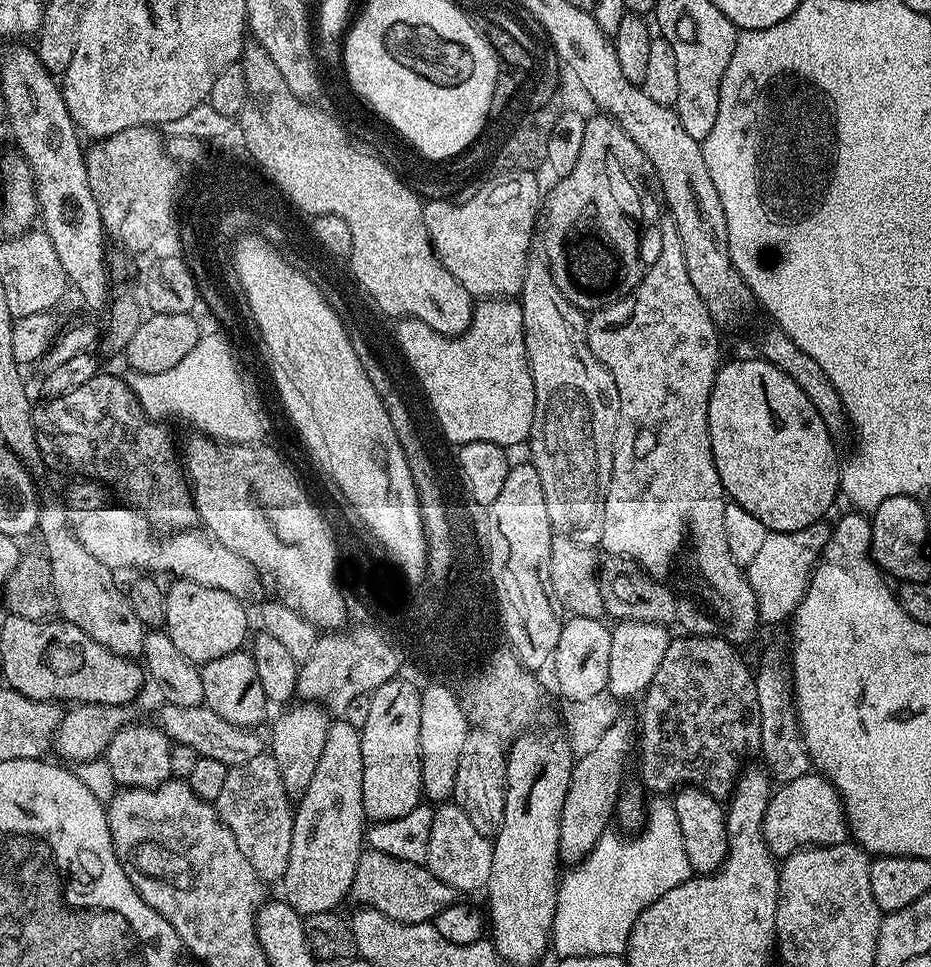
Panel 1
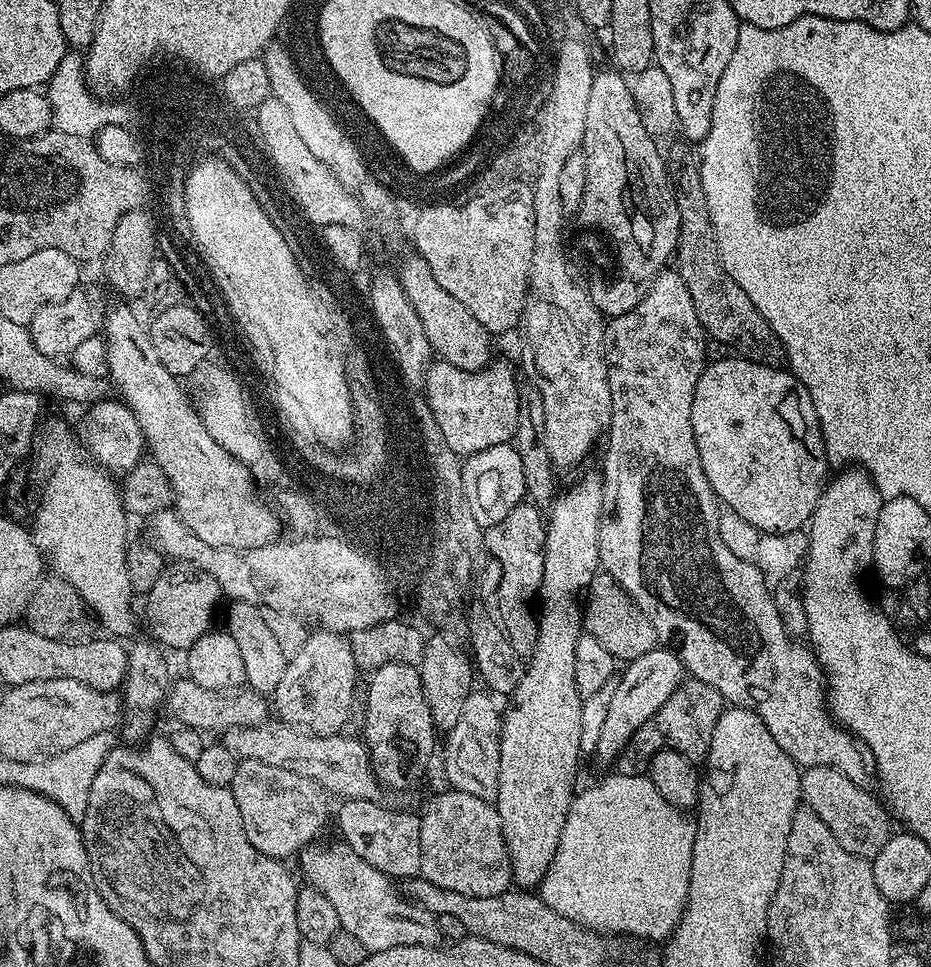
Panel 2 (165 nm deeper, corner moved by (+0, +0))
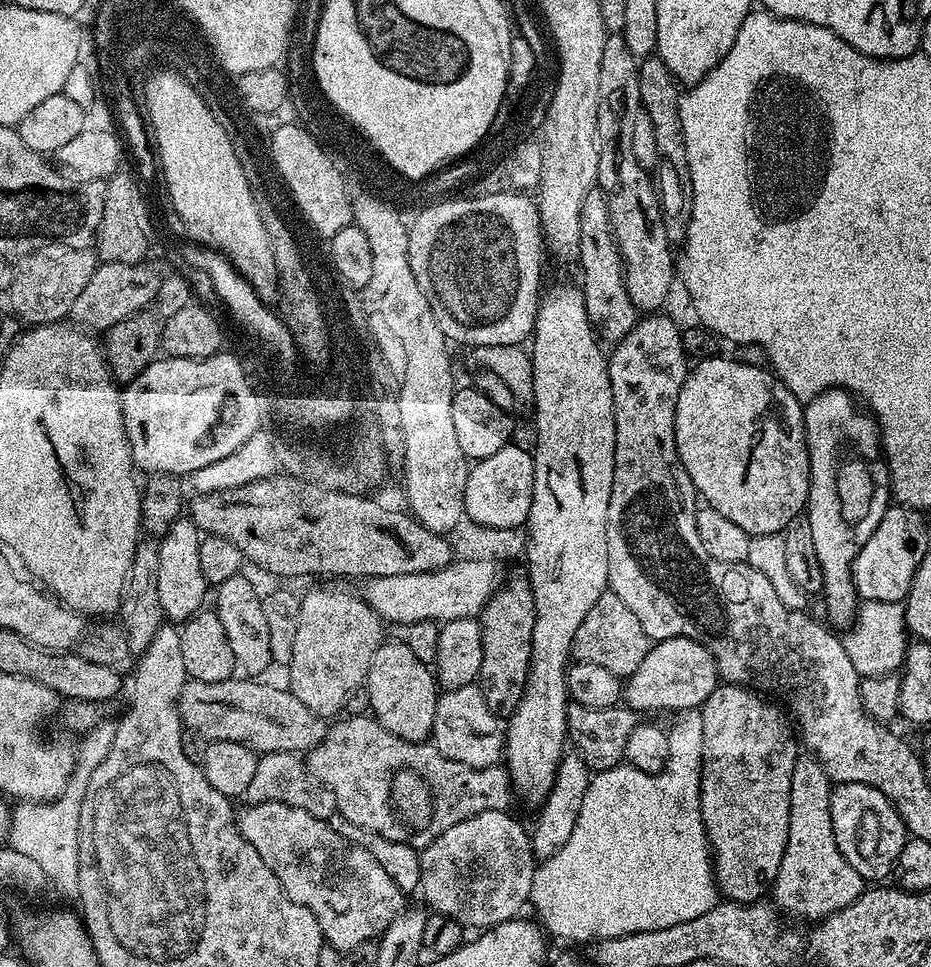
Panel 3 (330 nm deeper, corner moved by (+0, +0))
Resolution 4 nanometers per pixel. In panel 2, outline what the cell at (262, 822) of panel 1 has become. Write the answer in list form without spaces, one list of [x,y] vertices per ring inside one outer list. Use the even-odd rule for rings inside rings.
[[[241,760],[238,766],[237,773],[234,774],[234,782],[230,785],[232,793],[234,794],[234,802],[238,802],[238,814],[242,814],[242,826],[246,830],[246,838],[250,838],[250,842],[257,848],[262,854],[266,854],[270,858],[275,860],[287,861],[288,856],[295,857],[297,854],[304,851],[309,844],[313,843],[317,839],[316,836],[324,828],[324,823],[329,823],[330,820],[330,808],[328,812],[328,800],[330,801],[329,793],[325,792],[324,787],[318,782],[314,782],[310,778],[302,778],[302,774],[294,774],[294,770],[282,770],[278,766],[266,766],[266,762],[261,760]]]

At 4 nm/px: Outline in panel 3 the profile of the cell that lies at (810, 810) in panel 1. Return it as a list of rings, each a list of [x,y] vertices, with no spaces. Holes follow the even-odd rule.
[[[862,782],[836,784],[830,794],[830,822],[834,826],[834,842],[838,842],[842,858],[858,870],[864,881],[884,882],[887,876],[893,875],[902,846],[910,837],[898,810],[882,790]]]

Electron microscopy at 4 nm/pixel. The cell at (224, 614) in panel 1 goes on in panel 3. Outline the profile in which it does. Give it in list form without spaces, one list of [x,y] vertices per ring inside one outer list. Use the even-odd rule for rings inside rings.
[[[188,518],[176,520],[168,533],[159,537],[158,602],[162,602],[162,610],[169,621],[183,622],[205,607],[204,595],[207,592],[209,595],[210,585],[198,562],[201,539],[200,529]]]

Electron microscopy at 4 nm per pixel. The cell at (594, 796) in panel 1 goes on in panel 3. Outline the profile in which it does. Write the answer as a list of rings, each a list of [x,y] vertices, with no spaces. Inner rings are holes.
[[[690,638],[657,640],[642,658],[642,666],[627,677],[622,688],[622,700],[627,707],[645,714],[651,708],[676,708],[675,710],[696,710],[710,698],[716,689],[716,659],[698,642]]]

